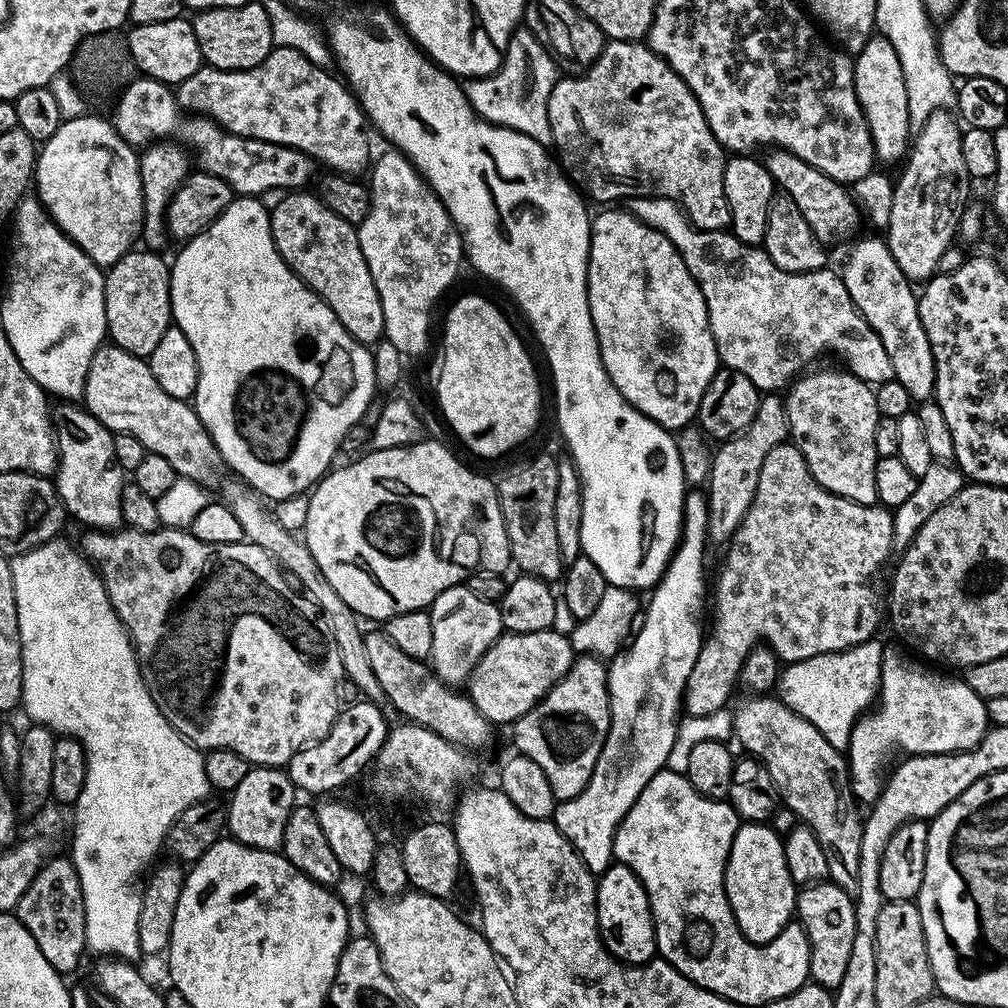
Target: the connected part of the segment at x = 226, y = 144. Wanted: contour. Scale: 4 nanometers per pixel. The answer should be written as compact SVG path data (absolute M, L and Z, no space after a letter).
M141 75L123 85L118 95L120 97L112 108L110 119L116 133L127 144L147 146L153 142L175 142L191 150L195 163L197 160L200 163L197 165L203 171L222 178L222 182L229 184L236 196L260 198L266 190L300 190L307 185L304 183L308 179L313 179L314 161L311 156L297 148L287 148L274 142L256 140L252 136L236 136L232 132L225 132L215 120L203 114L187 116L180 109L181 101L177 93L161 80L152 80L149 76Z

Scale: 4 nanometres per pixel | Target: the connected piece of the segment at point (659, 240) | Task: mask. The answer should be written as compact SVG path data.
M612 206L609 208L612 208L609 212L600 212L597 216L595 213L591 217L592 241L588 251L588 305L590 306L590 318L594 322L594 330L598 338L600 357L604 363L604 369L610 378L610 382L614 382L614 386L622 394L622 398L626 398L626 402L630 406L634 406L643 416L669 430L687 428L699 417L700 403L704 397L704 391L710 386L716 369L721 367L720 355L716 349L714 334L710 330L710 322L708 321L706 298L702 298L702 290L698 286L698 282L694 282L690 270L686 270L686 262L682 262L682 258L678 254L678 250L674 250L670 238L666 238L658 230L646 226L638 218L630 215L627 210L620 209L619 212L616 209L619 207Z

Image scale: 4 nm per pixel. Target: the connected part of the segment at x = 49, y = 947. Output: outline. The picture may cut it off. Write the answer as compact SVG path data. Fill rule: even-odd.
M56 854L44 860L29 888L17 902L14 915L22 926L26 926L26 930L30 930L30 938L38 942L42 958L46 958L56 972L69 974L86 956L86 910L82 902L82 882L78 882L78 870L74 870L67 855Z

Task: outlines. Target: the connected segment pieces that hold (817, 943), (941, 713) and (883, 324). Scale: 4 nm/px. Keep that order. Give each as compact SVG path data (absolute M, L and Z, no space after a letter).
M825 882L801 887L796 894L798 922L808 936L810 946L811 983L835 990L842 982L846 965L850 959L850 949L854 942L854 914L856 902L853 893L842 890L837 884Z
M897 648L883 649L878 703L856 721L846 749L852 793L864 806L875 804L880 797L895 752L913 756L965 752L973 748L990 727L986 701L974 694L963 679L943 676L940 673L943 671L933 670Z
M868 236L865 240L859 240L849 250L842 267L846 290L862 318L866 318L878 338L882 338L882 346L886 346L886 354L890 354L894 379L906 386L913 401L931 400L936 391L934 354L930 350L926 330L922 330L917 293L912 293L913 285L902 274L902 270L898 270L898 262L894 262L894 254L890 254L883 239L875 240Z

